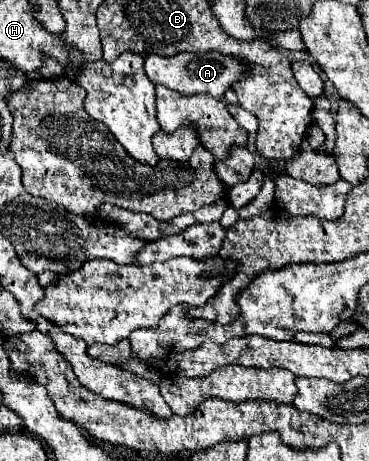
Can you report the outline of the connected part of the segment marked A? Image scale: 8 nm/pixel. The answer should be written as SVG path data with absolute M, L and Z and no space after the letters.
M181 52L175 56L155 56L149 54L145 58L145 74L147 78L157 86L165 86L169 90L175 90L179 94L191 96L191 94L211 94L213 98L223 98L225 90L239 80L239 76L245 72L247 64L239 64L239 60L231 60L231 56L223 56L219 52Z

